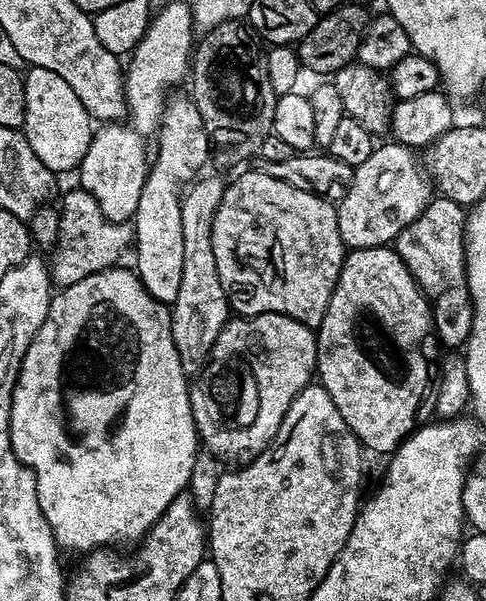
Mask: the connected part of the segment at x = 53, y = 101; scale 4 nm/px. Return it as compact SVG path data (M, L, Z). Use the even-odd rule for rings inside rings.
M31 66L24 74L26 116L22 131L42 164L52 173L75 171L92 143L94 122L74 93L74 88L56 72Z

